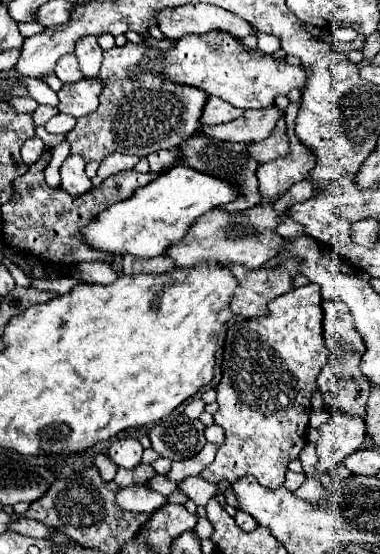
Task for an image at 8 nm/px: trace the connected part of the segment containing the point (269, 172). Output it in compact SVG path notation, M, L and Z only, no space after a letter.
M290 102L290 106L286 108L286 116L284 116L286 124L288 124L290 152L284 158L258 166L256 176L258 176L258 190L262 196L258 206L268 204L268 200L272 200L272 198L278 198L292 184L306 180L310 170L314 168L314 154L306 146L302 146L302 142L298 142L298 138L294 134L296 114L298 114L298 104Z

